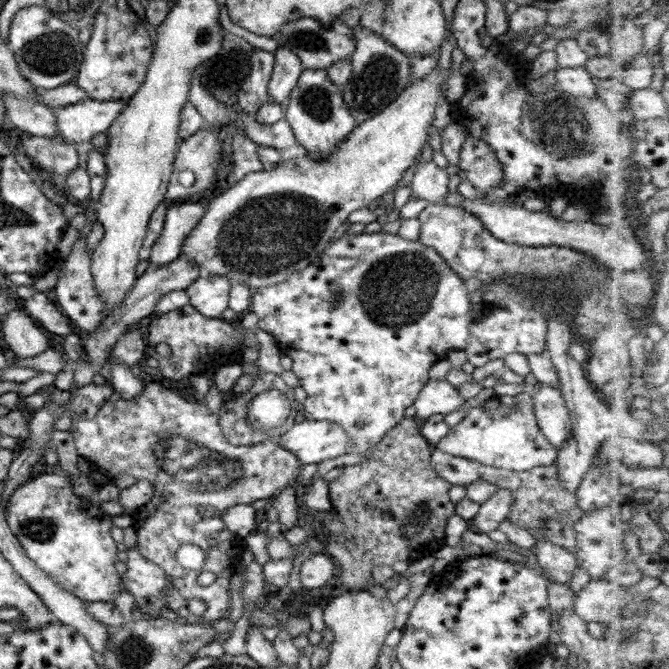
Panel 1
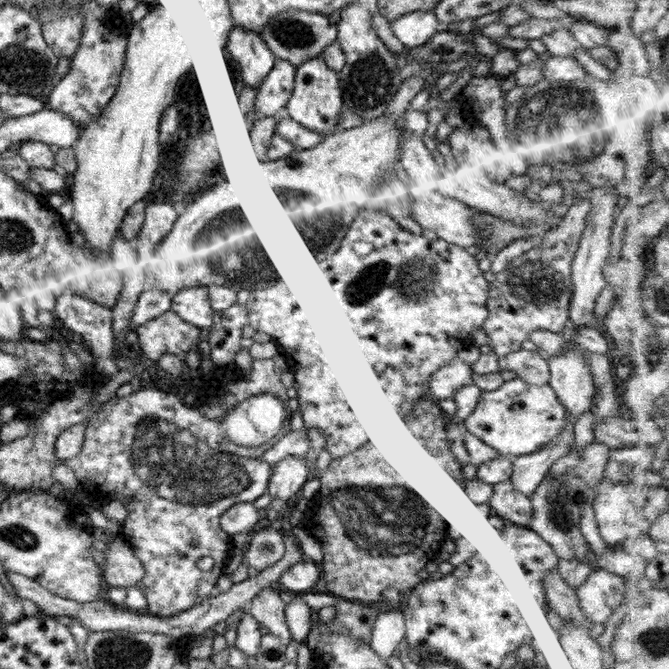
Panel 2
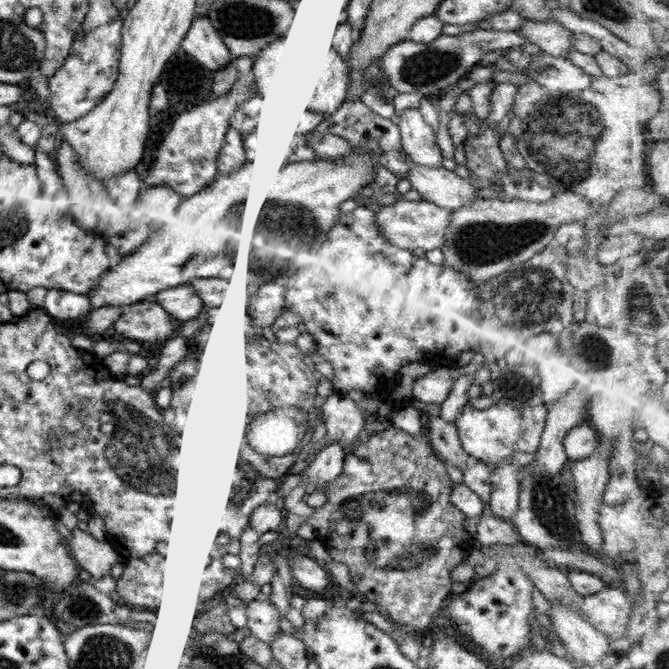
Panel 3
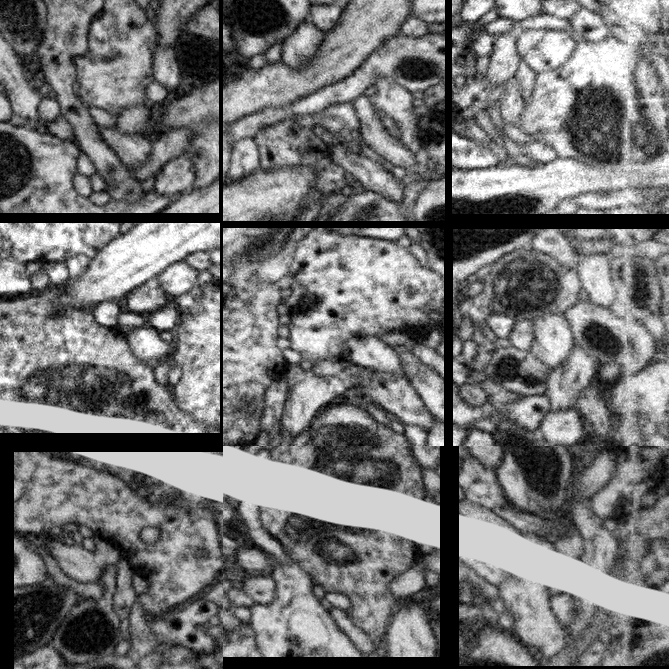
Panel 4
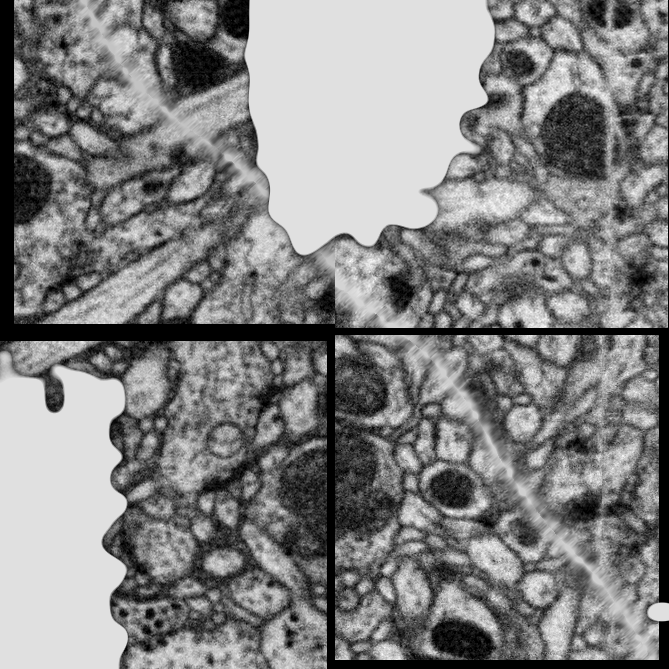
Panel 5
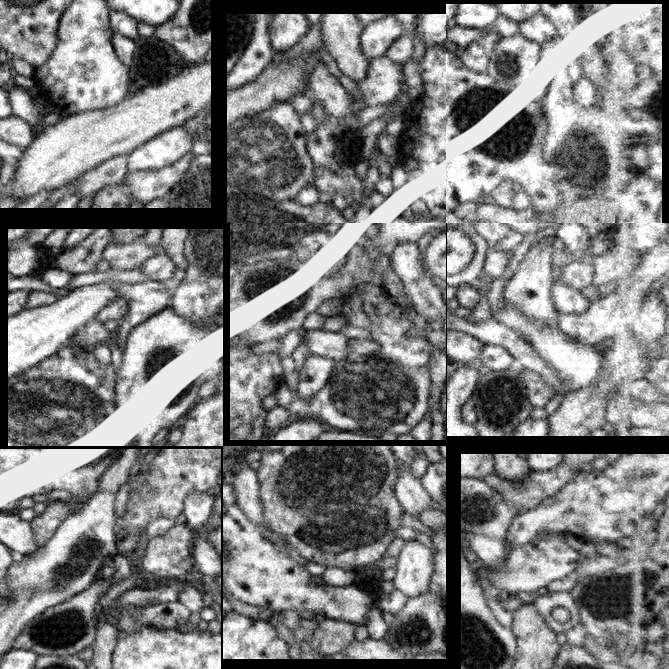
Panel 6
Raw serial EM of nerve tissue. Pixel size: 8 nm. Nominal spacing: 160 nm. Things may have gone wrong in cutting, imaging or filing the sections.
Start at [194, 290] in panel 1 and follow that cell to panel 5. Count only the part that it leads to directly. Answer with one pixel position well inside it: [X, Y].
[180, 297]

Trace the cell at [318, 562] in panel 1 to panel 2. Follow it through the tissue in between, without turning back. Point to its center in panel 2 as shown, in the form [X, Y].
[300, 576]

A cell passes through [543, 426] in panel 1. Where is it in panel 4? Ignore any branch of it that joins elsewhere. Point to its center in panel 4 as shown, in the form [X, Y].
[552, 340]

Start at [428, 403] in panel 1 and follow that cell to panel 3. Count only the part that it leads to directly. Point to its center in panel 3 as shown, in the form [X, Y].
[432, 388]

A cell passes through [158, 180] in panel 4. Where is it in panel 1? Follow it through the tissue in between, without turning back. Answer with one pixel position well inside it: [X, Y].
[179, 219]

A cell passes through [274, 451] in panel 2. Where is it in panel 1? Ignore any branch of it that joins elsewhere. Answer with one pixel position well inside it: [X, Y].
[310, 442]

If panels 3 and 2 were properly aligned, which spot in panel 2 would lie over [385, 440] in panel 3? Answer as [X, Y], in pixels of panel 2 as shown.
[351, 437]

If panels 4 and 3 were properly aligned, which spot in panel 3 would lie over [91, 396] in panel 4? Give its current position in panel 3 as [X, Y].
[75, 418]

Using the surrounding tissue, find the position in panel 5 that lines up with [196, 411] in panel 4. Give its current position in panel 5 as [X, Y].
[189, 455]

